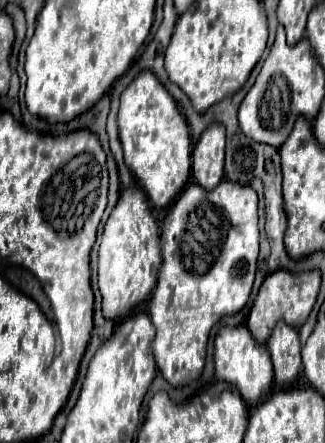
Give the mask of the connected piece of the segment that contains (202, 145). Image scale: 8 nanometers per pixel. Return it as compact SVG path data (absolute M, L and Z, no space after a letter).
M221 122L209 124L193 148L193 178L205 190L213 190L223 180L225 156L225 126Z

